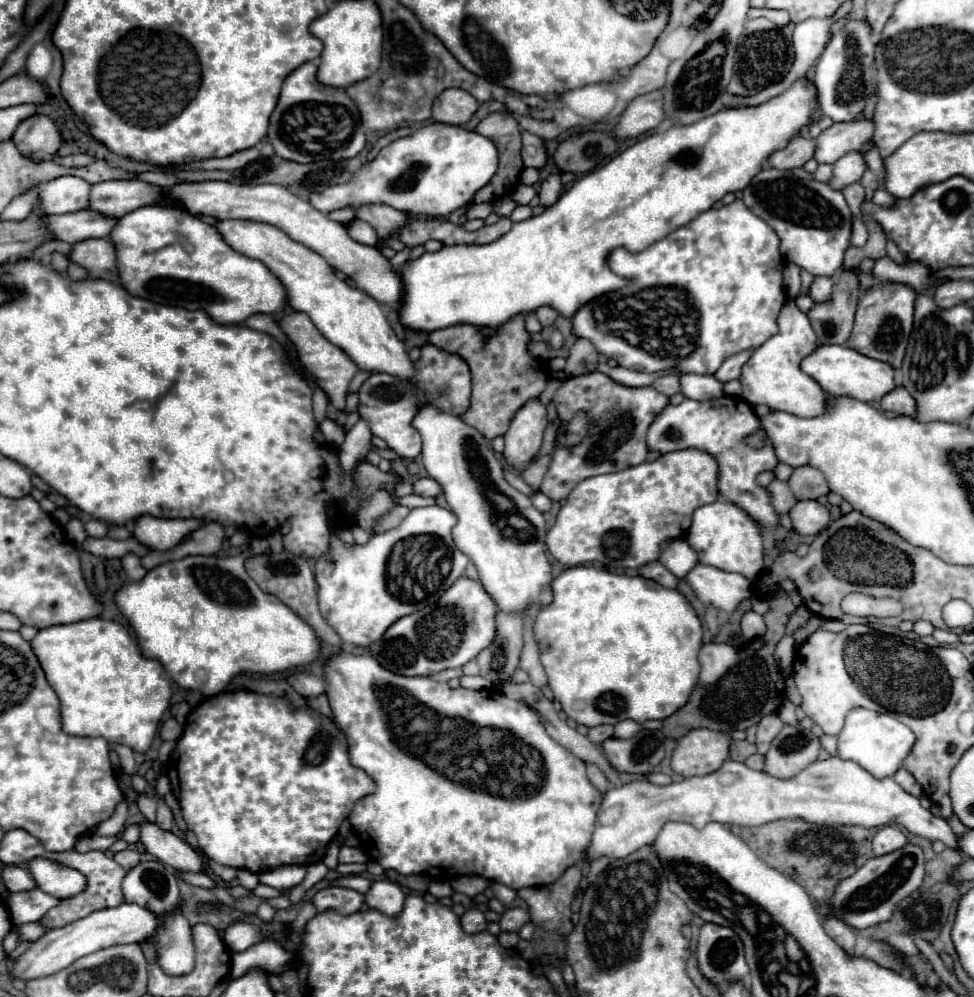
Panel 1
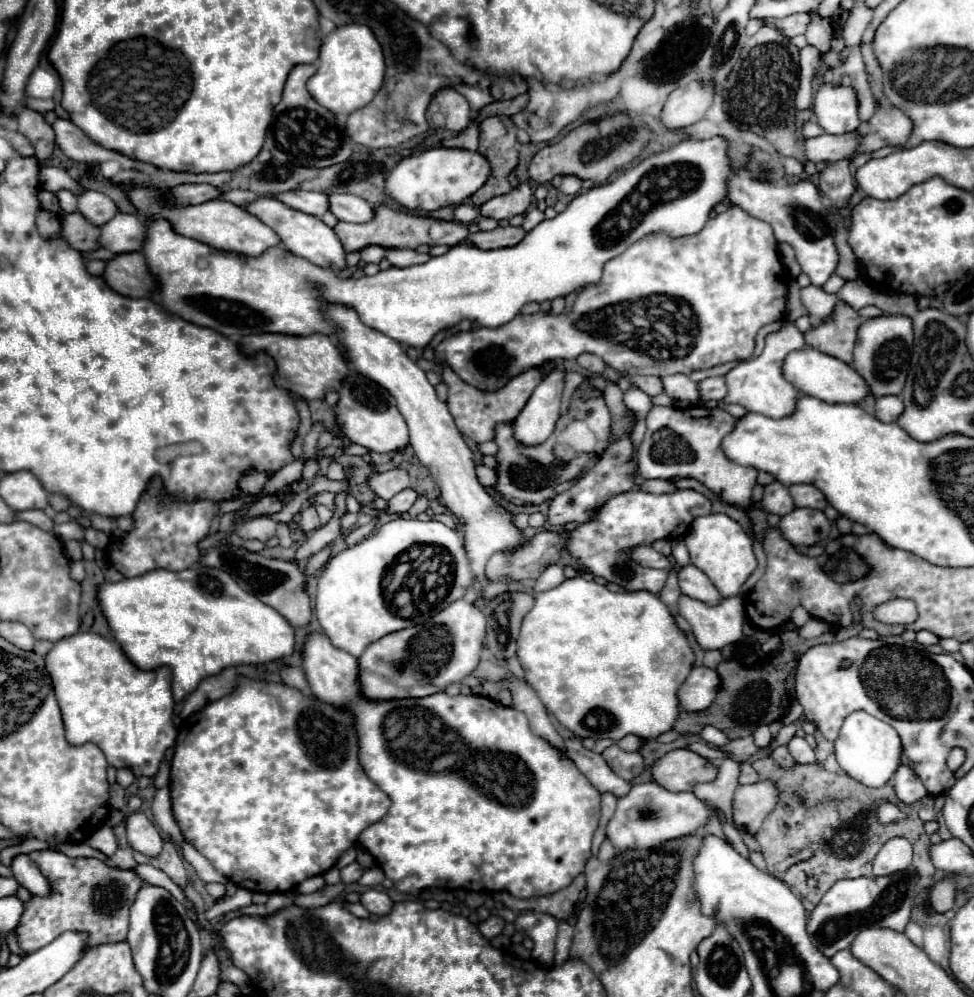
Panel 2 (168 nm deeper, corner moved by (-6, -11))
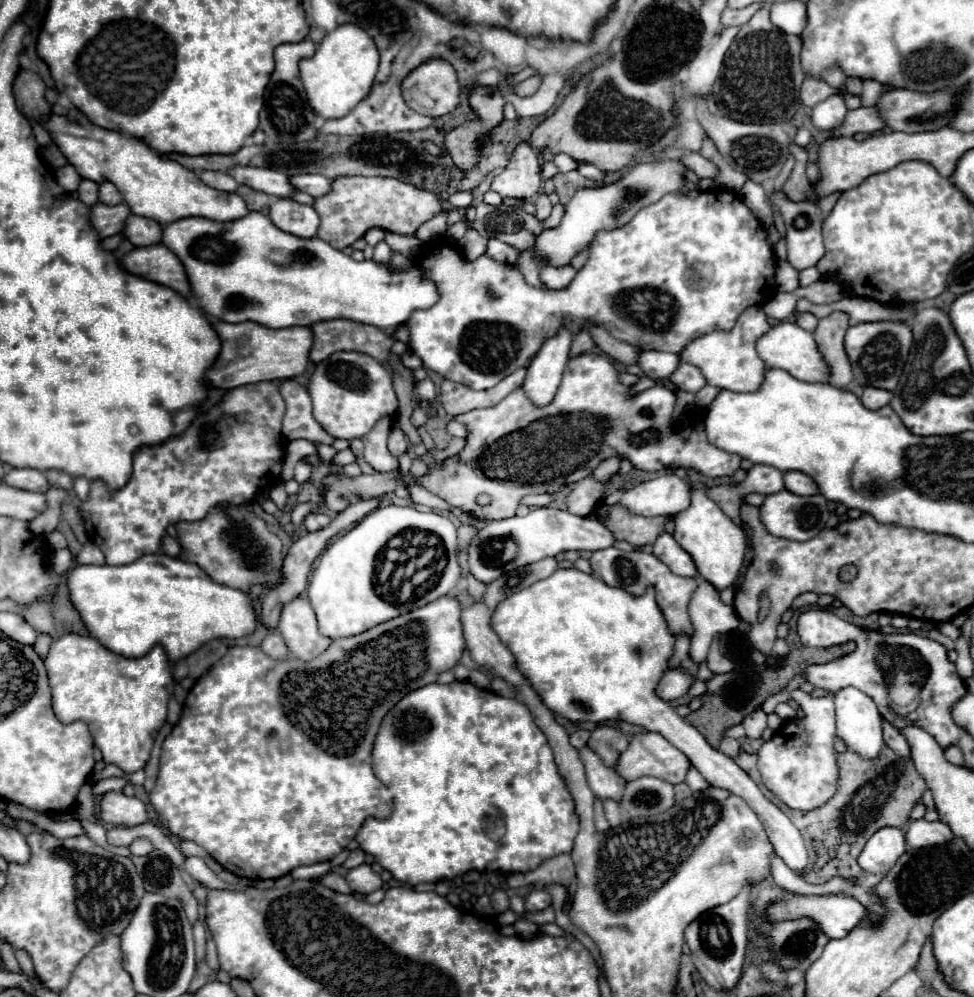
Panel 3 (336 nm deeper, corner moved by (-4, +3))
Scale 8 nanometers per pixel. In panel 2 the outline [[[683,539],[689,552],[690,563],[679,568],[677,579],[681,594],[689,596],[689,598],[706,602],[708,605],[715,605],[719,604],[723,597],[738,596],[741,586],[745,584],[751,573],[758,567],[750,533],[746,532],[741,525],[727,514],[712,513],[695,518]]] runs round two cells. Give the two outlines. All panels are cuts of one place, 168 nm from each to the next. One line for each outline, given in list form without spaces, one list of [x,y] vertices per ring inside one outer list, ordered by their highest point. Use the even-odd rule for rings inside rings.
[[[712,513],[695,518],[683,539],[689,552],[690,564],[707,575],[721,596],[738,596],[741,586],[758,567],[750,533],[727,514]]]
[[[686,564],[679,568],[677,579],[681,594],[706,602],[708,605],[715,605],[721,602],[721,596],[711,580],[707,578],[694,564]]]

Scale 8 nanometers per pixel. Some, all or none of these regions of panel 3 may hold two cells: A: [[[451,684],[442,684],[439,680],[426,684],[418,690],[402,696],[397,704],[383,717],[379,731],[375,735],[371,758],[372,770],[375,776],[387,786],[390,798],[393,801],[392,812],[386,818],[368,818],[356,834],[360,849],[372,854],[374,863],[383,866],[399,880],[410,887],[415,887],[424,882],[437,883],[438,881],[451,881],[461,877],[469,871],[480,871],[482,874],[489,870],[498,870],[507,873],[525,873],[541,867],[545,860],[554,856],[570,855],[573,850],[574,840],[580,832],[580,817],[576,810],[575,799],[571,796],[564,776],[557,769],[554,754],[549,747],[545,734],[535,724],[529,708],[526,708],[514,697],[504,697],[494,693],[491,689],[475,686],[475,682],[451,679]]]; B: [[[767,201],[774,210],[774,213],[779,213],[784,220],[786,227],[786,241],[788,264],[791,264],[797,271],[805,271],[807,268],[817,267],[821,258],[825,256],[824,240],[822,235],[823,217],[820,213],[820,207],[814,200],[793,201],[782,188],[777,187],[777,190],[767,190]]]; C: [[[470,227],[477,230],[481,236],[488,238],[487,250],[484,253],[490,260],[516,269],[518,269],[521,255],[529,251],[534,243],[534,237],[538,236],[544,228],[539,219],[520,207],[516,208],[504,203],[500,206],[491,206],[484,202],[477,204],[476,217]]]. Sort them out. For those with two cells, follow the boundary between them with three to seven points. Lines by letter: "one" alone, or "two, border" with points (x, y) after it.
A: one
B: one
C: two, border (488, 239), (496, 237), (520, 248), (524, 252)

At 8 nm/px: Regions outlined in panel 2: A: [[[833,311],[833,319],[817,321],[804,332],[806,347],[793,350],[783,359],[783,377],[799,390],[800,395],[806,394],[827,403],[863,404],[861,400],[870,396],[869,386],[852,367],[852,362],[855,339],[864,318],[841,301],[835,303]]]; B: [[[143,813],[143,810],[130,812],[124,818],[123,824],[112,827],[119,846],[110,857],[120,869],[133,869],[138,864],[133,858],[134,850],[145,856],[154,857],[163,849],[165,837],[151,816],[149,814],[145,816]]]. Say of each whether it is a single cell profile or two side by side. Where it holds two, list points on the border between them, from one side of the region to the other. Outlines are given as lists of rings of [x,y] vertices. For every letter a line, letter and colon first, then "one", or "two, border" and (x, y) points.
A: two, border (806, 345), (810, 345), (851, 365)
B: two, border (123, 824), (125, 838), (133, 850)

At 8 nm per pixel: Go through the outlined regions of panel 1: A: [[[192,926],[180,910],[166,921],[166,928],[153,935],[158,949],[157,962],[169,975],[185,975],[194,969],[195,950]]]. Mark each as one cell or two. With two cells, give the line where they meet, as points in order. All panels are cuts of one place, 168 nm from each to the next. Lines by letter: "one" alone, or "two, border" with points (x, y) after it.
A: one

